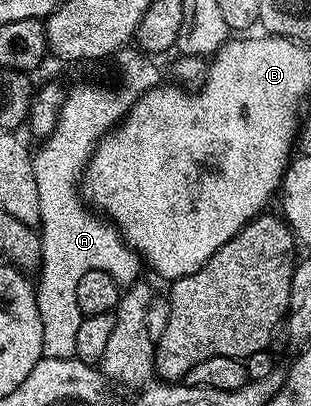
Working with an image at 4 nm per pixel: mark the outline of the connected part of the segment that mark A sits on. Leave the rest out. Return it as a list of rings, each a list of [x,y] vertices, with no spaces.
[[[128,45],[118,52],[119,59],[119,88],[110,91],[107,87],[75,87],[66,92],[63,100],[63,107],[59,110],[57,125],[51,135],[42,140],[43,143],[33,155],[33,173],[37,181],[37,197],[41,201],[41,213],[39,214],[38,224],[41,226],[41,253],[43,262],[38,268],[37,286],[35,296],[37,297],[37,309],[41,313],[41,345],[46,357],[69,357],[75,358],[77,349],[77,328],[81,325],[83,314],[81,305],[77,305],[77,284],[81,277],[90,271],[104,271],[110,275],[122,276],[123,263],[135,267],[141,263],[141,256],[138,255],[123,240],[119,233],[119,228],[112,225],[102,214],[96,213],[85,202],[81,194],[81,180],[83,168],[91,159],[91,154],[95,152],[95,147],[99,140],[112,130],[121,120],[127,116],[133,104],[139,98],[160,86],[159,67],[152,56]]]

